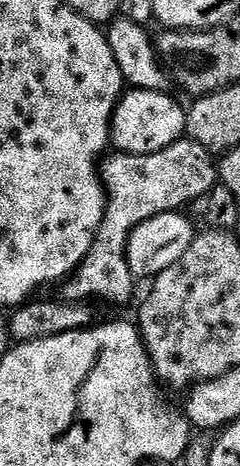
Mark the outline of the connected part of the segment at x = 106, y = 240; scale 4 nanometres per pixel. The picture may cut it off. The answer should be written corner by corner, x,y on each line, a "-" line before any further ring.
183,137
177,143
168,145
160,153
151,155
123,155
121,153
110,153
101,160
100,174
102,186
106,188
106,212
102,218
102,228
98,236
94,238
94,244
88,257
80,264
78,270
61,284
61,298
67,303
86,303
99,299
102,303
126,303
134,295
134,283
136,276
128,265
128,241
130,235
144,221
156,217
160,213
169,211
181,212
185,203
194,203
205,200
214,184
219,182
218,163
215,156
210,154
204,145

